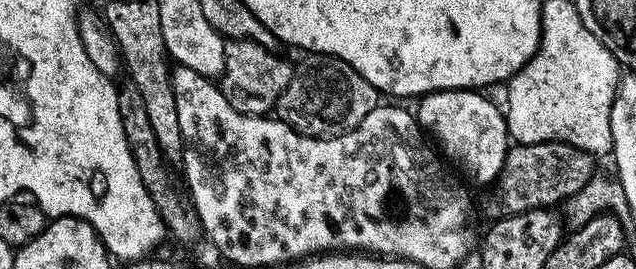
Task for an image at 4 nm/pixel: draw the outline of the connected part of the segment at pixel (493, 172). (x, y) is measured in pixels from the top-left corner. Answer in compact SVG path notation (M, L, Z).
M474 88L434 90L431 94L421 95L416 117L419 126L437 143L440 150L442 145L441 153L447 159L450 157L464 173L471 174L476 181L493 184L498 180L512 139L506 128L506 115L499 103L497 106L492 99L482 94L485 93Z

